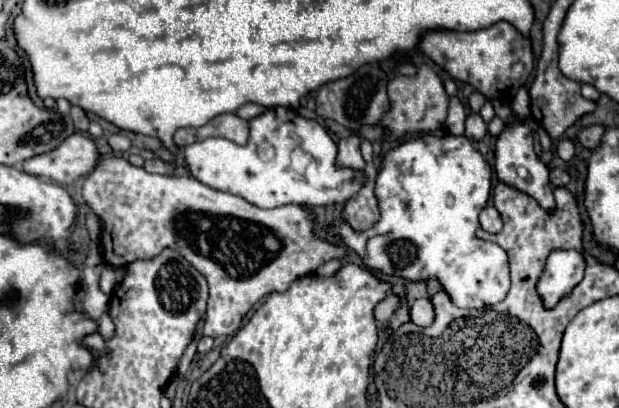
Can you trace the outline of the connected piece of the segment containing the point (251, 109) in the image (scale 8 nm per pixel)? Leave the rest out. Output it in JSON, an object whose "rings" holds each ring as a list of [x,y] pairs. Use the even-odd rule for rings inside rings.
{"rings":[[[245,104],[245,106],[241,106],[235,114],[237,114],[239,118],[243,118],[243,120],[251,120],[253,116],[261,114],[261,110],[265,110],[265,108],[263,108],[263,106],[257,106],[257,104]]]}

